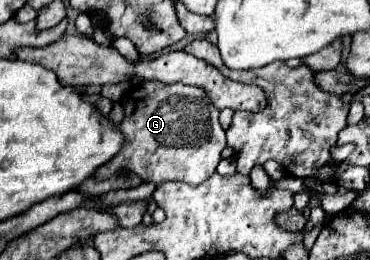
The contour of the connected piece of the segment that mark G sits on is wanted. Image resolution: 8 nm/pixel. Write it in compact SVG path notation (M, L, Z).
M142 79L136 87L132 87L130 91L122 95L122 107L124 107L124 119L116 127L124 135L124 147L108 163L104 163L102 167L94 171L92 175L94 179L102 181L112 177L112 173L120 173L126 169L148 183L164 183L164 181L170 181L166 177L178 177L176 181L200 185L216 171L222 159L220 153L226 147L226 133L218 121L220 111L212 105L212 101L208 99L208 95L204 95L204 91L184 83L166 85L160 81Z

